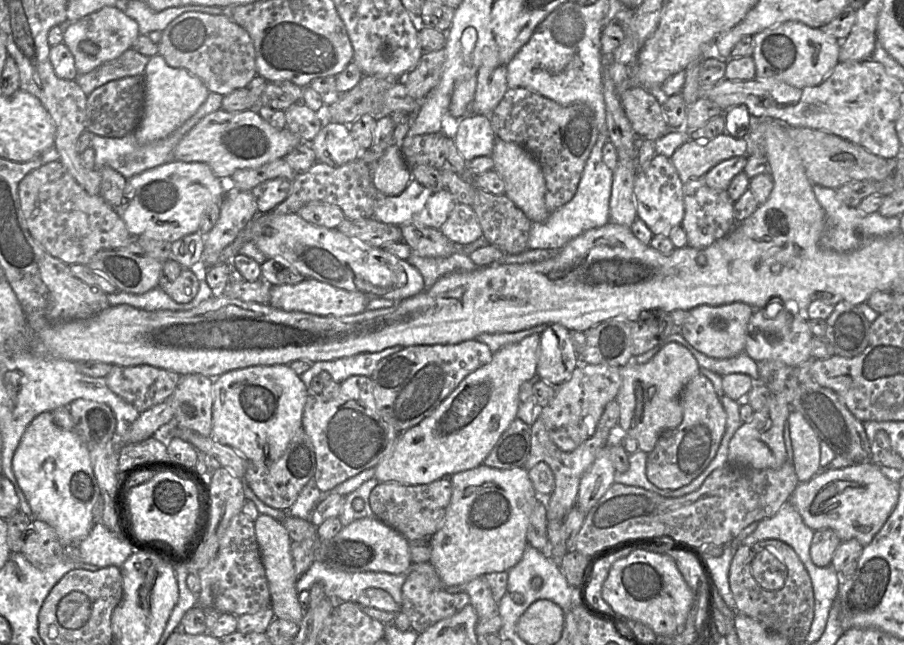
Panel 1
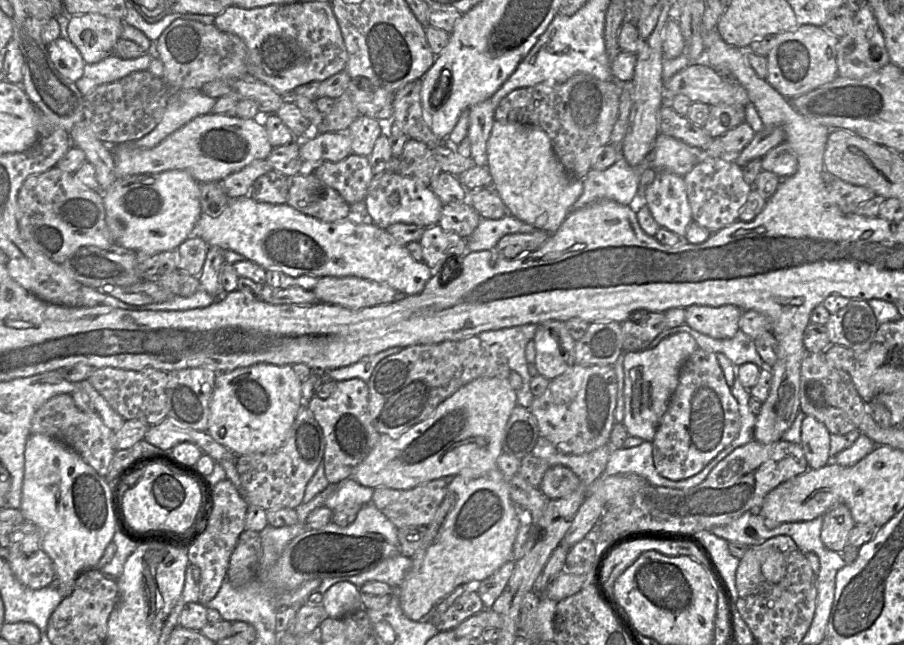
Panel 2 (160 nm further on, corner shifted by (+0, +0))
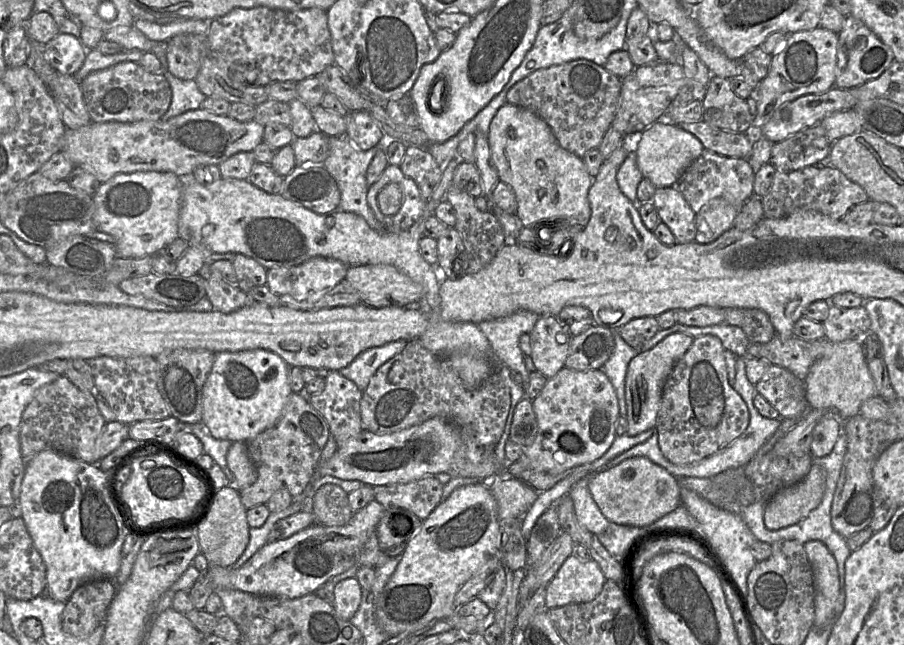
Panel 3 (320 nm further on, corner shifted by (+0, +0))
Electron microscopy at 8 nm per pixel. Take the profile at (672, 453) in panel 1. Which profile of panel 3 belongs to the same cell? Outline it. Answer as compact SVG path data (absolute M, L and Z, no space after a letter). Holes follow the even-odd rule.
M713 335L694 338L686 353L675 363L662 393L656 420L661 452L675 465L687 465L732 444L749 425L749 411L728 381L721 340Z

